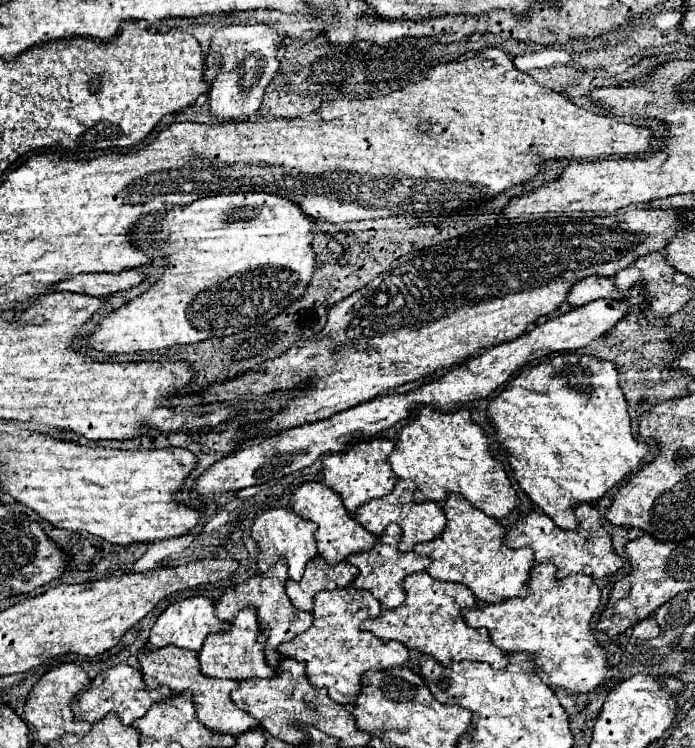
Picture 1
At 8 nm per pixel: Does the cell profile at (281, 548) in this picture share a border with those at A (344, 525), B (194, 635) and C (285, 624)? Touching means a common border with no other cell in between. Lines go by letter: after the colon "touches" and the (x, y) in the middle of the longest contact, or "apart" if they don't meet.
A: touches (309, 520)
B: apart
C: touches (275, 563)

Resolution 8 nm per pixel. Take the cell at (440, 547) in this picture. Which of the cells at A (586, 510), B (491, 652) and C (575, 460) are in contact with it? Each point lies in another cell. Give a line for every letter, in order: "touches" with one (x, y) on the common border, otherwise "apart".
A: touches (518, 547)
B: touches (452, 582)
C: apart

